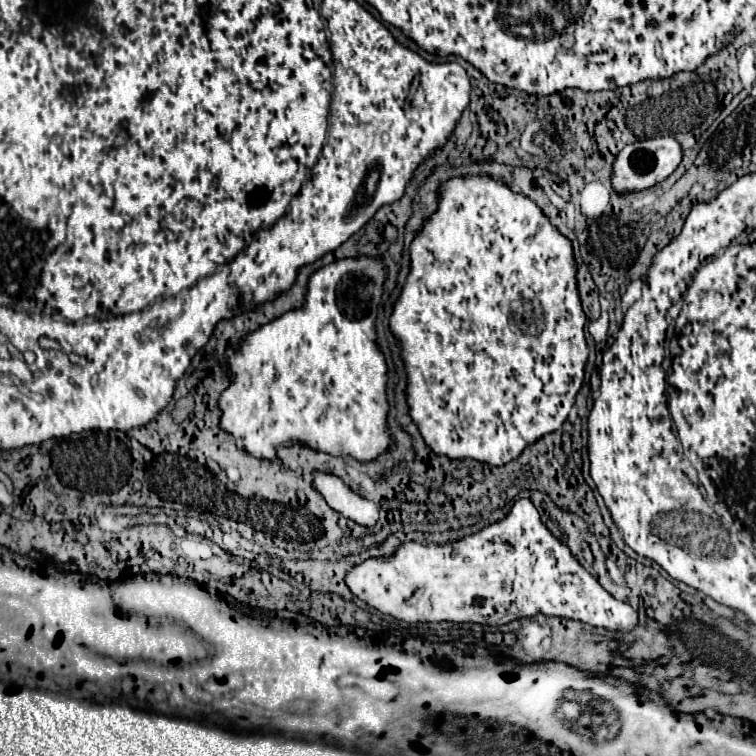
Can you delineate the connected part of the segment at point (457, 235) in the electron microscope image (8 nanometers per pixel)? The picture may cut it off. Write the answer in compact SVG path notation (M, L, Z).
M466 175L452 177L442 181L438 187L438 209L432 213L424 227L414 235L410 243L412 265L402 287L400 297L394 301L390 315L390 331L400 343L400 355L406 371L406 397L410 407L410 417L418 425L418 431L426 443L426 447L448 459L474 459L492 467L506 465L508 461L522 455L522 451L536 443L540 437L558 431L574 405L574 399L584 383L584 367L588 361L588 343L584 335L586 315L582 309L578 281L576 281L576 259L572 241L564 237L544 215L544 211L522 193L514 193L506 183L490 175Z

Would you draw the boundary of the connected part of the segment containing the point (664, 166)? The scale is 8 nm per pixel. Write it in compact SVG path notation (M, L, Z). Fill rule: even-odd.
M658 137L658 139L644 139L636 141L632 145L626 145L616 161L614 161L614 175L612 175L612 185L616 191L626 193L626 191L640 191L648 189L660 181L664 181L682 161L684 151L680 143L674 137Z

